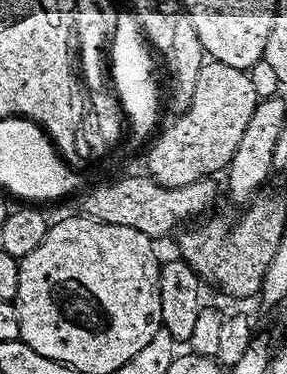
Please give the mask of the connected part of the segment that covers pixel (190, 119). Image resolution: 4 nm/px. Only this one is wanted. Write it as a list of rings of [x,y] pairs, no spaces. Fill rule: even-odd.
[[[208,60],[200,69],[197,77],[197,89],[193,94],[193,101],[184,114],[176,116],[172,125],[154,138],[155,146],[146,150],[148,157],[149,176],[159,185],[172,189],[185,187],[189,183],[197,183],[204,179],[214,178],[214,173],[222,174],[233,159],[233,151],[237,151],[237,143],[241,143],[241,135],[245,135],[245,126],[253,116],[255,104],[259,98],[253,91],[250,72],[246,69],[229,67],[229,63]]]

